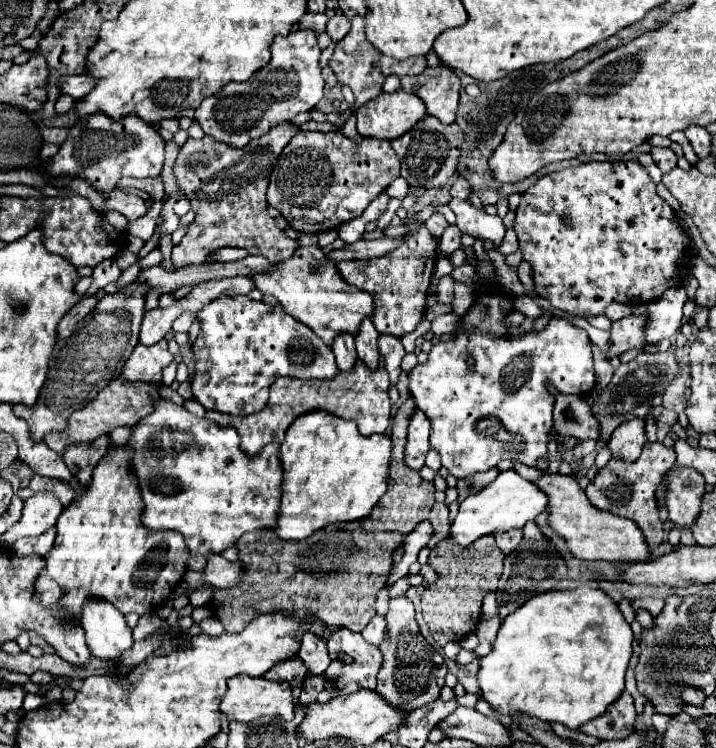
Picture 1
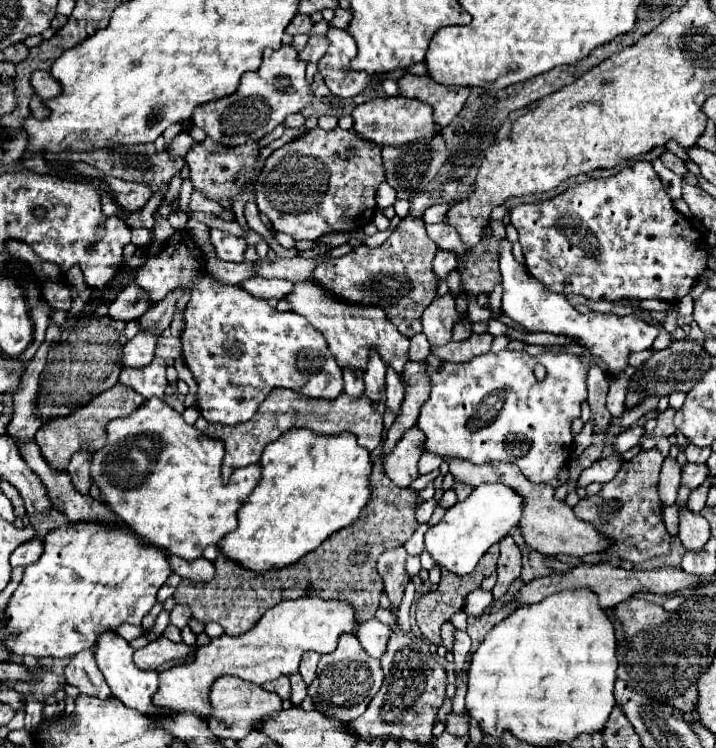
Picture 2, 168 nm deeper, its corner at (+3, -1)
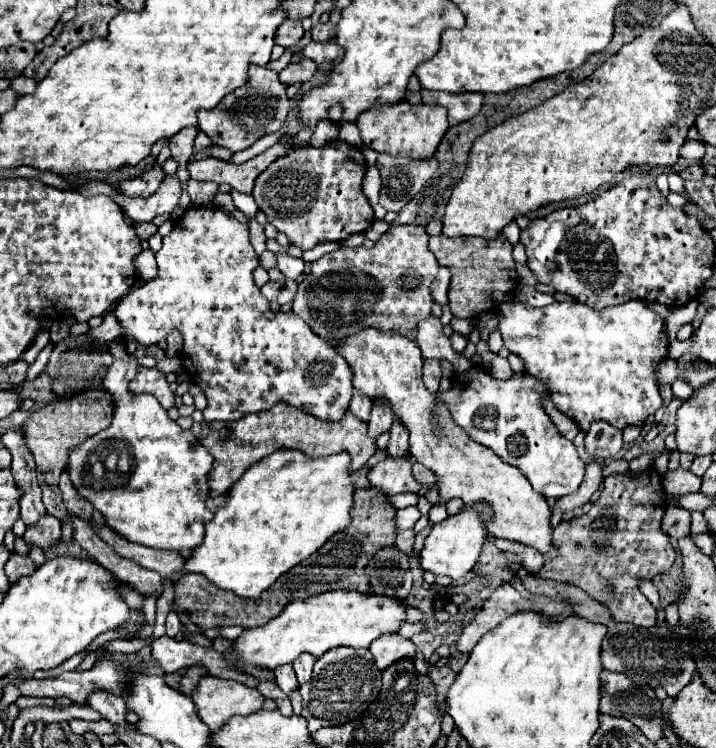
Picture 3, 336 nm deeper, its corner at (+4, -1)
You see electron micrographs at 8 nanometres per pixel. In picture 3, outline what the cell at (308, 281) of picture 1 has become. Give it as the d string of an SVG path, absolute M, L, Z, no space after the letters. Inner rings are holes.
M370 326L336 344L336 350L354 372L354 388L368 394L372 400L386 398L394 414L402 418L402 424L410 432L412 460L438 474L440 502L448 502L450 498L460 498L466 506L490 502L496 514L490 524L490 536L524 542L542 554L556 548L550 524L552 510L546 498L534 492L518 468L496 458L492 450L472 442L468 434L464 434L464 430L448 418L448 410L444 410L444 406L436 406L434 394L428 394L422 384L422 352L412 340L396 334L394 330L378 330ZM434 412L438 414L440 430L430 426L430 414Z

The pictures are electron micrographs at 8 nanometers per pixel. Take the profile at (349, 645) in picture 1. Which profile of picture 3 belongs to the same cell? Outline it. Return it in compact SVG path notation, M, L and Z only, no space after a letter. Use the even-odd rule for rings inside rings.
M348 646L328 650L328 654L322 654L314 664L314 674L310 682L300 686L304 706L302 716L308 720L310 732L316 732L324 726L340 726L358 718L376 698L380 686L382 676L376 664L372 662L370 650L356 650Z

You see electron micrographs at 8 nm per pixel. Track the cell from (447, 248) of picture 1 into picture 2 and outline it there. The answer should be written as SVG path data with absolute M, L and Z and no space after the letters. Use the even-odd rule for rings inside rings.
M437 252L433 260L433 272L441 282L447 280L447 274L453 272L455 266L457 266L457 256L453 252Z

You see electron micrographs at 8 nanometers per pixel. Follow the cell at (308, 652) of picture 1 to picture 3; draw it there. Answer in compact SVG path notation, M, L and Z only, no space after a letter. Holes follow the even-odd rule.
M300 654L300 658L296 658L296 662L292 664L298 676L298 684L306 684L312 676L312 668L316 664L316 658L312 658L312 654Z

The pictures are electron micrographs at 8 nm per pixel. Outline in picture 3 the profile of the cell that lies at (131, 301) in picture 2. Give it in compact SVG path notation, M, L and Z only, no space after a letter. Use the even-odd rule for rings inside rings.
M110 310L110 312L104 314L104 322L102 322L98 328L92 328L88 334L90 334L96 342L108 344L108 342L112 342L114 338L122 336L122 326L120 326L118 322L120 322L120 320L116 318L114 310Z

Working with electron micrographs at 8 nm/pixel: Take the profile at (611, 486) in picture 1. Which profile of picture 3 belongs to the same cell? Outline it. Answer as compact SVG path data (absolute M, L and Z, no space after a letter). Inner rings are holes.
M646 470L646 472L640 472L640 474L624 472L624 474L608 476L604 480L604 490L602 490L600 498L592 504L592 508L586 514L574 516L570 522L560 522L556 526L552 538L556 538L556 546L558 546L560 556L550 560L550 562L544 562L538 576L558 580L558 582L570 582L570 584L582 588L594 600L608 606L608 610L610 610L610 614L616 622L632 622L632 624L644 626L644 628L654 626L656 608L638 590L638 578L650 580L656 574L666 572L674 564L674 558L676 558L674 548L672 548L668 536L660 528L664 510L666 510L666 494L664 494L662 478L656 470ZM606 582L612 584L612 588L616 592L614 598L604 594L602 588L604 588Z

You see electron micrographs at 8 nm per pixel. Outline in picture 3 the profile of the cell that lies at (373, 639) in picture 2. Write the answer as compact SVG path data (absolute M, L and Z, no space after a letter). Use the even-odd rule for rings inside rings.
M382 634L370 644L370 652L374 656L378 670L386 670L392 662L404 656L416 658L416 646L410 640L402 638L400 634Z

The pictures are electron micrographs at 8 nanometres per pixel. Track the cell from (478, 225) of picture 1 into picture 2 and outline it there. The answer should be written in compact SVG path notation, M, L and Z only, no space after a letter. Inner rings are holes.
M501 242L501 276L503 276L503 300L501 310L507 318L511 318L515 324L523 326L525 332L547 332L555 336L565 336L581 346L587 348L587 354L581 354L581 362L585 362L585 368L599 366L609 378L617 378L625 372L629 366L629 354L649 350L659 330L647 321L634 314L629 316L617 316L613 312L577 312L563 294L555 294L541 286L525 266L517 264L517 260L511 254L511 242Z

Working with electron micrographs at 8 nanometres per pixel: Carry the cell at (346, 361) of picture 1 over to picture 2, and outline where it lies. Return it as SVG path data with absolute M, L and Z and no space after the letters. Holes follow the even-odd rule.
M345 370L343 372L345 378L345 394L349 396L363 396L365 394L365 384L363 384L363 374L353 372L353 370Z

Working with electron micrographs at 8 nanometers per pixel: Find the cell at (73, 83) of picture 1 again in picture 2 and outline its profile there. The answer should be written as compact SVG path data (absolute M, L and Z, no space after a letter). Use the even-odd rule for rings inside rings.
M33 72L31 74L31 86L35 88L35 94L41 100L49 100L49 98L55 98L57 94L61 94L59 82L55 82L49 76L49 72Z

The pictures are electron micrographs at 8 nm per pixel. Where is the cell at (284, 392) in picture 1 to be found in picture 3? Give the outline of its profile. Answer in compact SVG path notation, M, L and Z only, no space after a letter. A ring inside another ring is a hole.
M276 402L270 410L262 410L258 414L246 414L238 422L194 422L192 434L200 440L200 444L214 456L214 468L210 474L210 494L220 496L234 482L242 478L242 474L264 456L272 454L276 448L298 448L308 456L328 456L338 452L352 454L352 470L362 468L376 452L376 440L368 436L366 424L356 418L350 410L338 422L320 420L308 412L298 410L296 406L288 406L284 402Z

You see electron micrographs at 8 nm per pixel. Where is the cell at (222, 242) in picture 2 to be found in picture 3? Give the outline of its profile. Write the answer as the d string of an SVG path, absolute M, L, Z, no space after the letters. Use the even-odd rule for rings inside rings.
M210 204L190 208L180 220L174 222L172 232L164 236L164 244L156 252L156 262L158 276L148 280L142 288L126 294L114 312L122 322L124 338L134 338L146 346L166 339L172 328L182 332L182 362L186 372L206 394L206 422L240 420L250 412L268 410L278 400L298 406L308 414L316 414L318 418L342 418L354 390L350 366L334 346L314 334L294 312L286 314L270 308L268 300L260 294L260 288L252 280L252 272L258 266L258 256L254 254L244 224L222 210L214 210Z

